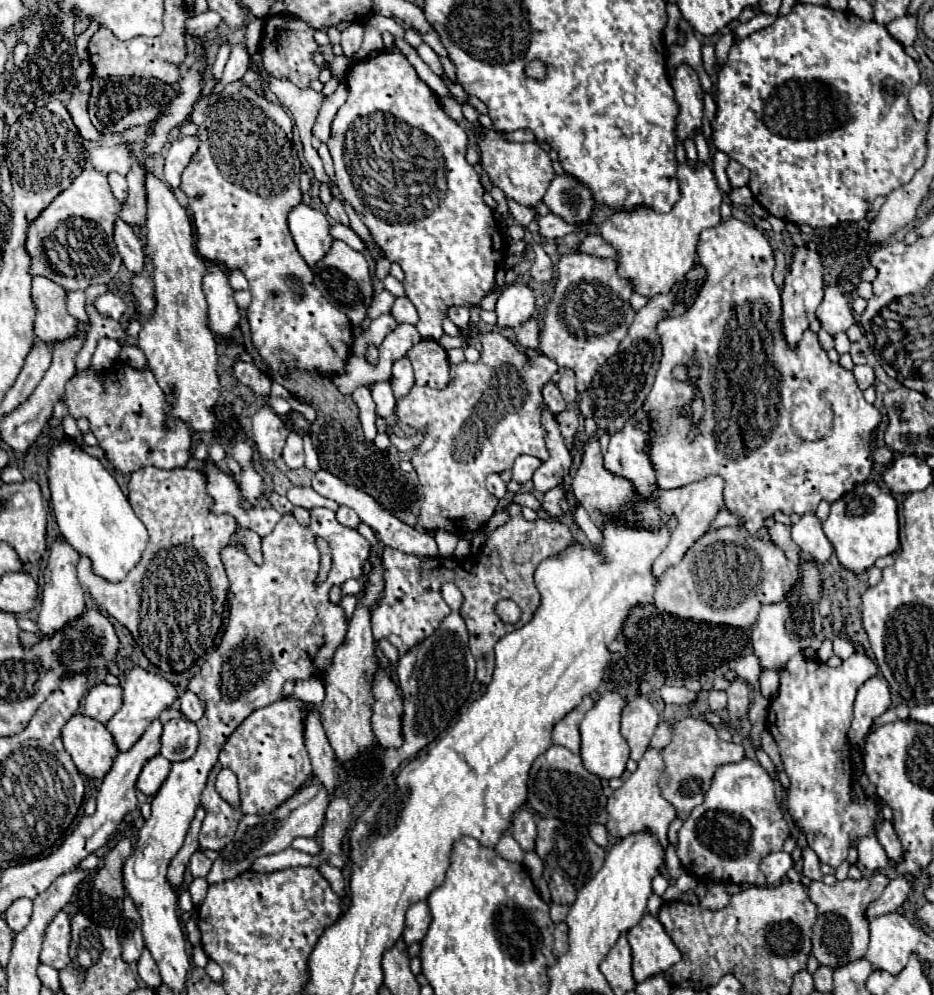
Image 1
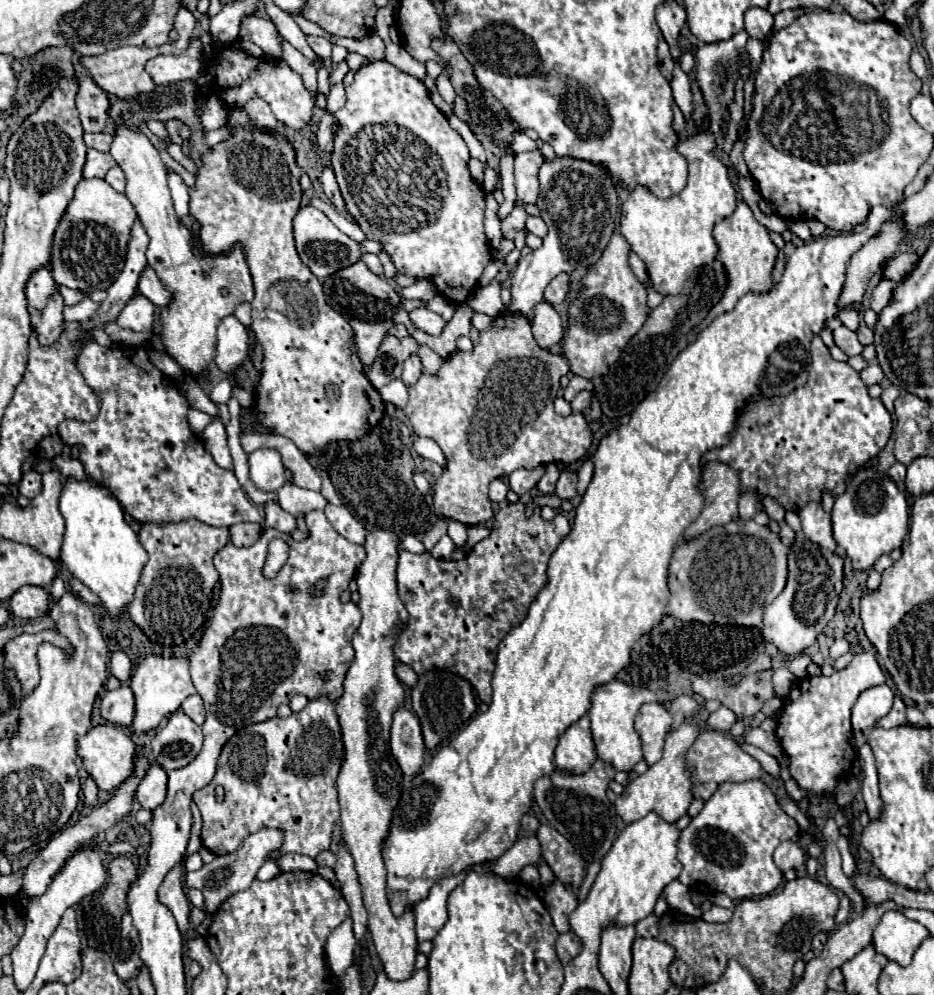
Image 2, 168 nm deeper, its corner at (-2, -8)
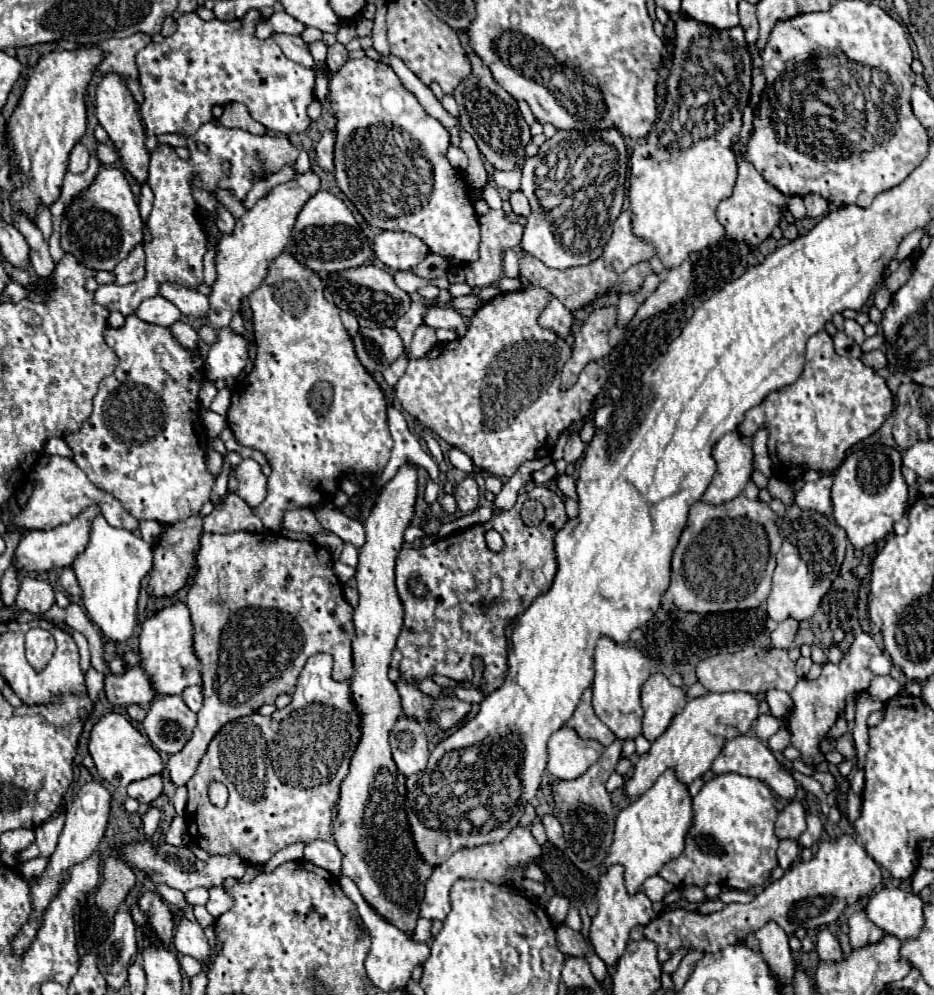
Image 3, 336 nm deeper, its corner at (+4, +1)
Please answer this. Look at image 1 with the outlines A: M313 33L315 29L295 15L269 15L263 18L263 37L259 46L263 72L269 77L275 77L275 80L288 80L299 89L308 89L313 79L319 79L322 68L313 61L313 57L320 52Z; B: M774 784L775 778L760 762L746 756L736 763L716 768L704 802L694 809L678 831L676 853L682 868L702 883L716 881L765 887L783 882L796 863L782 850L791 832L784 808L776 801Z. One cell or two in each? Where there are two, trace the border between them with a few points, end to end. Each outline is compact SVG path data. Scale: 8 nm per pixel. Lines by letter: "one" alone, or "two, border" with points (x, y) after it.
A: one
B: two, border (781, 850), (770, 852), (758, 864), (758, 868), (765, 878), (767, 885)

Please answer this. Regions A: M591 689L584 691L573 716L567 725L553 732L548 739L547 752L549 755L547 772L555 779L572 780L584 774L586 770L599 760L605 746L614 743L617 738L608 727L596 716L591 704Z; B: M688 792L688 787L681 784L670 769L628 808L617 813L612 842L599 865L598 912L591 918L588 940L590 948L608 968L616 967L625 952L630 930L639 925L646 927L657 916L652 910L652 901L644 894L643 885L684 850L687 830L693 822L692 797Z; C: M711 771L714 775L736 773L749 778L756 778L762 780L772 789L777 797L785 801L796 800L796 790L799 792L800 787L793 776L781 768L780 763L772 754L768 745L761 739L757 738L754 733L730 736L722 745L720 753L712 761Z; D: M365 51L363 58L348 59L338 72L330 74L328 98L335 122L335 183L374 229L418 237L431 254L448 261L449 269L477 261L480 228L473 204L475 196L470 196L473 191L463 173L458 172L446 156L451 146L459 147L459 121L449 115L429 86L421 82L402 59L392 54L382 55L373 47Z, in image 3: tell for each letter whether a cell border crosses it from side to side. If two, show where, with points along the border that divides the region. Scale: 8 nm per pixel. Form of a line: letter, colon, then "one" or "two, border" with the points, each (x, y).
A: two, border (566, 725), (569, 725), (580, 736), (597, 740), (603, 747)
B: two, border (603, 876), (612, 865), (618, 864), (623, 868), (625, 889), (630, 894), (642, 891)
C: one
D: two, border (365, 56), (387, 65), (396, 74), (418, 102), (446, 128), (451, 145)

